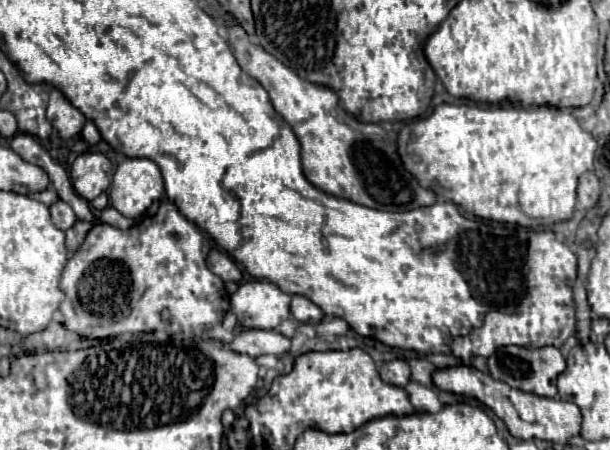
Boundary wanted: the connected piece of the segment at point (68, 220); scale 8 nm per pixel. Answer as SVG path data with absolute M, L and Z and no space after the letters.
M57 200L55 204L51 204L49 210L51 210L51 218L53 218L53 222L55 222L55 226L57 226L59 230L71 228L71 226L75 224L75 220L77 220L75 212L71 210L71 206L65 204L63 200Z

